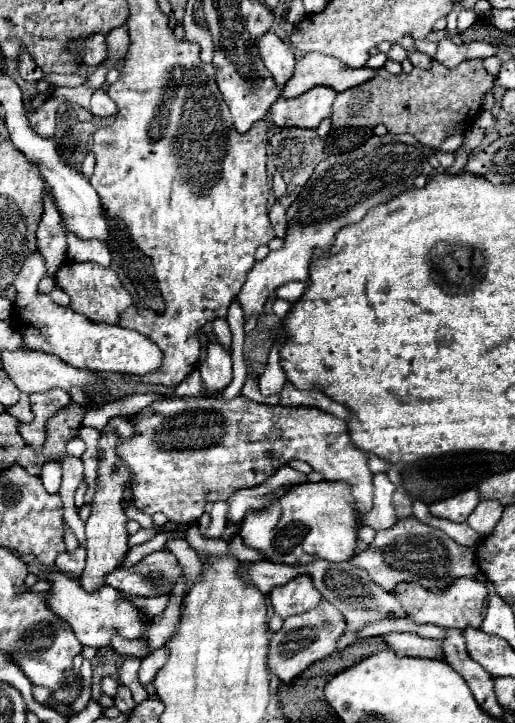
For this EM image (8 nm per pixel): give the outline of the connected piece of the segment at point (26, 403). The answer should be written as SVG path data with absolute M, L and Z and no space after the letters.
M22 394L20 400L12 406L12 408L6 408L6 412L10 416L14 416L18 422L30 423L34 420L34 412L30 408L30 400L28 400L28 394Z

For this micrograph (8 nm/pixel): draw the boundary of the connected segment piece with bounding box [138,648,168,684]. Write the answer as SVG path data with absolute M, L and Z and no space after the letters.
M158 648L156 652L150 652L144 660L142 660L142 666L140 666L140 682L142 684L148 684L154 680L156 672L164 666L164 662L168 660L168 648Z

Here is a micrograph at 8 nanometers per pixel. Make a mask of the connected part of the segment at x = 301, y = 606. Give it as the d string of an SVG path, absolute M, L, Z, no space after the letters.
M300 574L296 578L292 578L288 584L276 586L270 592L272 608L280 618L308 612L308 610L316 608L316 604L320 604L320 600L322 600L322 596L316 590L316 586L312 584L312 578L308 574Z

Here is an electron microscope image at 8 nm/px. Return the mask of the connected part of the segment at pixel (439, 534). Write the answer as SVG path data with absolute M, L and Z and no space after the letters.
M404 518L392 528L376 532L372 544L366 550L356 552L350 564L364 568L368 576L372 576L372 580L384 590L392 590L396 582L420 582L424 588L432 592L440 592L456 578L460 576L474 578L480 572L480 566L476 564L474 548L456 544L442 530L426 526L416 518Z

